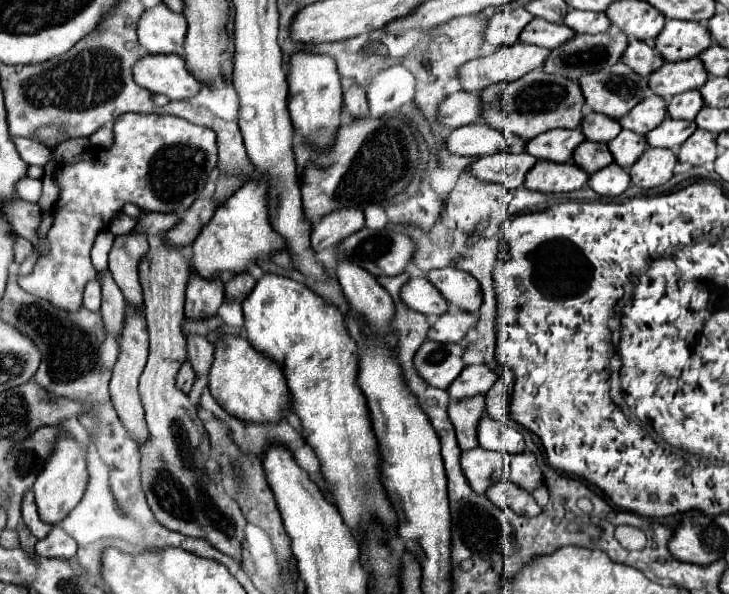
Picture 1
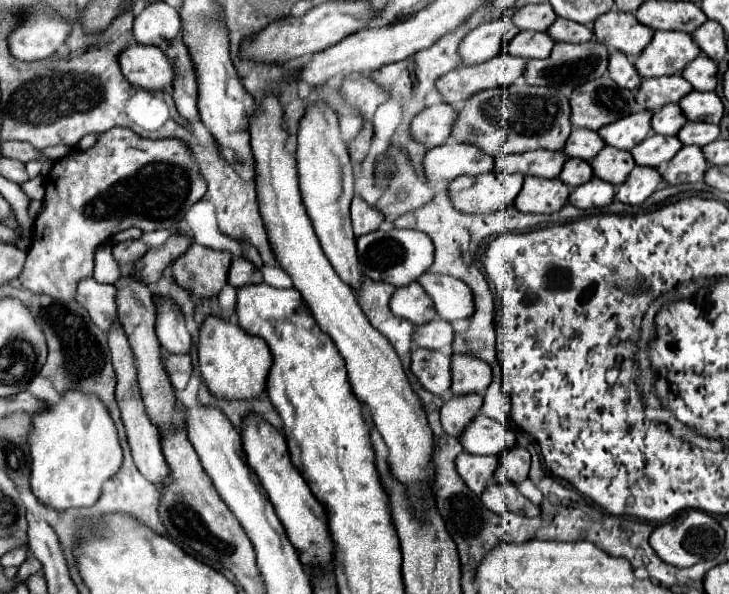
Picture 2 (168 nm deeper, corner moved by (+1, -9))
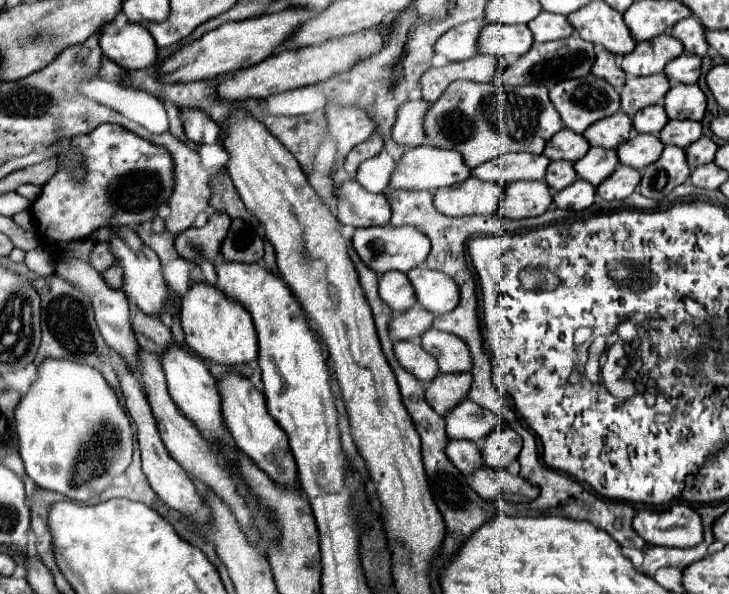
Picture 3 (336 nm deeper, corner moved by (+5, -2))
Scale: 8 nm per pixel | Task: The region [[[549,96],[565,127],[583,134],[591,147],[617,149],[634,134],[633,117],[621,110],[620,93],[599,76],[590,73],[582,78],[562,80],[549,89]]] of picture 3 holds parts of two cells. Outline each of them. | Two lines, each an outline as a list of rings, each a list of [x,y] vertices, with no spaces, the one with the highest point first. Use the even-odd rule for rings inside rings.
[[[592,73],[582,78],[562,80],[549,89],[549,96],[565,127],[580,134],[583,134],[591,124],[597,123],[597,120],[610,117],[621,110],[621,97],[617,89]]]
[[[620,110],[610,117],[597,120],[597,123],[591,124],[586,128],[583,135],[591,147],[601,146],[617,149],[620,144],[624,144],[626,140],[631,138],[631,135],[634,134],[633,129],[633,117]]]

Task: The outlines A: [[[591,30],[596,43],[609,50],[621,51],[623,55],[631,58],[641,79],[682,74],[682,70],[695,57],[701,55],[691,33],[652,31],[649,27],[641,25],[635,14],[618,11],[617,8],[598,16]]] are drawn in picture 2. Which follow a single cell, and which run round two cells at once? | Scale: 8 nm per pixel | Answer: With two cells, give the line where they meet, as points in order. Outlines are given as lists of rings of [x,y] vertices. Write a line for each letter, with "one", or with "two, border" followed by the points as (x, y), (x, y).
A: two, border (654, 31), (649, 42), (633, 60)

